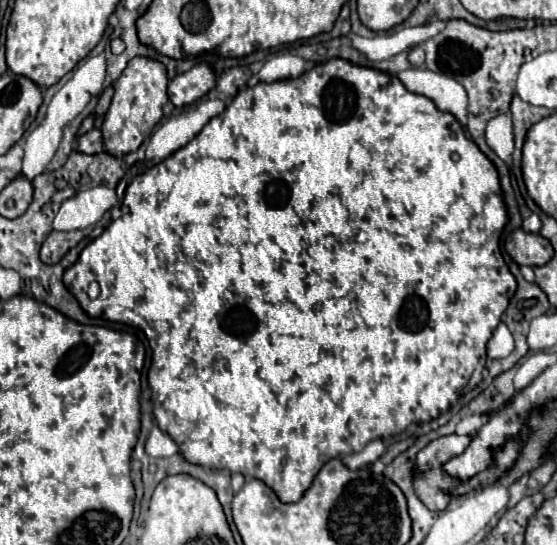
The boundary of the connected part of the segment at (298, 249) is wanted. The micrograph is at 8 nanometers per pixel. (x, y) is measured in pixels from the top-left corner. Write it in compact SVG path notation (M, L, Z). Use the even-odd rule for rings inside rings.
M334 58L328 62L316 64L312 70L304 72L298 78L276 80L270 84L258 82L252 88L240 90L234 96L234 100L226 106L226 110L222 114L214 116L192 142L188 142L186 146L182 146L180 150L176 150L174 154L170 154L162 162L152 164L148 170L138 174L126 188L126 196L122 200L122 216L116 218L98 238L94 238L80 252L76 264L72 264L64 272L64 284L76 296L76 300L88 312L88 316L106 318L112 322L124 322L124 324L140 328L146 334L148 344L152 348L152 366L148 372L148 384L152 388L154 418L156 418L160 430L170 434L170 438L178 444L180 452L184 454L184 458L188 462L204 466L204 468L216 468L216 470L228 468L230 472L240 472L244 476L258 478L258 480L266 482L278 494L278 498L282 502L298 502L302 498L304 490L308 490L308 486L312 484L312 478L324 466L324 462L338 458L338 456L360 452L370 440L396 436L402 430L406 430L412 422L430 422L430 420L438 418L442 412L446 412L450 408L452 402L456 402L462 394L470 392L482 380L482 372L486 366L486 342L492 336L494 328L500 324L504 310L508 308L508 292L510 292L510 298L516 292L516 278L512 276L508 264L504 262L502 250L500 250L500 236L502 236L502 230L506 224L508 224L508 210L504 204L496 166L466 136L464 128L454 118L454 114L442 112L436 108L436 104L430 98L406 90L406 86L392 74L386 74L382 70L368 68L368 66L356 66L344 58ZM452 152L456 152L462 158L452 162L452 158L450 158ZM220 218L248 218L248 222L220 222ZM92 280L96 280L100 284L100 296L96 300L88 298L88 284ZM208 434L212 434L212 462L208 462Z

